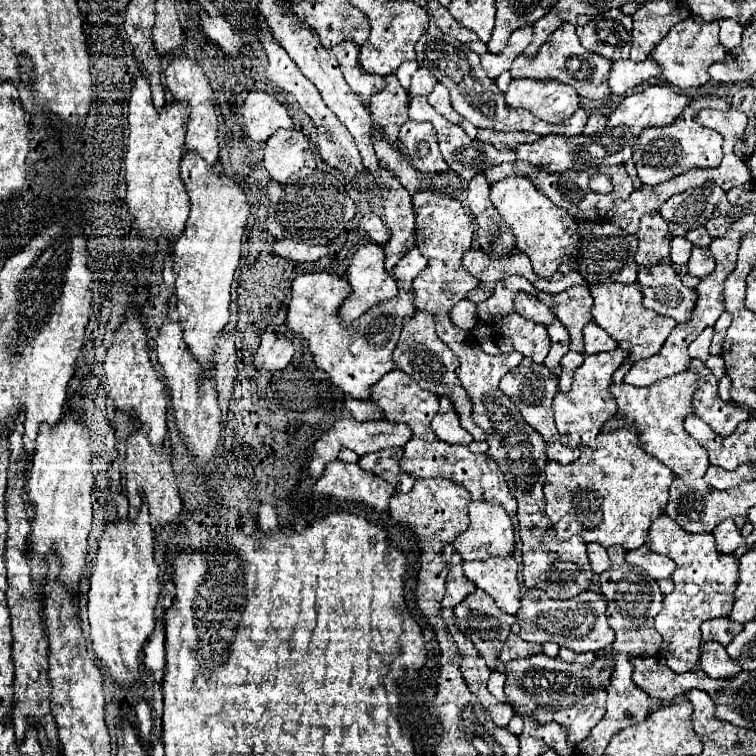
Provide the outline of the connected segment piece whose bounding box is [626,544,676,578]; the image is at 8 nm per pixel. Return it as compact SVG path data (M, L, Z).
M648 544L640 546L638 550L626 552L626 560L628 560L628 564L634 564L634 566L640 566L642 570L646 570L652 578L668 578L676 568L668 556L660 556L660 554L652 552L648 548Z

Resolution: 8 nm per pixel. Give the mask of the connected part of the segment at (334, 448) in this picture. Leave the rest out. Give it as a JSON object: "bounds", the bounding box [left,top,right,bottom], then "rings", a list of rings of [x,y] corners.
{"bounds":[310,418,412,478],"rings":[[[354,418],[350,420],[340,420],[338,424],[334,424],[334,428],[330,428],[314,446],[314,454],[310,458],[310,476],[312,478],[320,478],[324,474],[324,468],[328,462],[336,460],[338,452],[342,446],[358,452],[358,456],[370,454],[370,452],[378,452],[384,448],[396,448],[396,446],[404,446],[408,440],[412,438],[412,430],[408,424],[402,422],[386,422],[386,420],[378,420],[378,422],[356,422]]]}

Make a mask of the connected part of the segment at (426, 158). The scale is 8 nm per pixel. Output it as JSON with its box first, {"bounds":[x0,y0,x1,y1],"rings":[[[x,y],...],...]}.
{"bounds":[400,120,448,174],"rings":[[[408,120],[400,128],[400,144],[406,150],[412,166],[418,170],[418,174],[438,174],[446,172],[448,164],[444,162],[434,126],[430,122],[414,122]]]}

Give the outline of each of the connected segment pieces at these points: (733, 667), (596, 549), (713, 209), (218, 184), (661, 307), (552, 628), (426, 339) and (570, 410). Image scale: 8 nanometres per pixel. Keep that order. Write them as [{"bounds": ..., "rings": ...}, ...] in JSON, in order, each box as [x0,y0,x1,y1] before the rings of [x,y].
[{"bounds":[700,642,742,678],"rings":[[[702,642],[700,664],[702,670],[712,678],[734,678],[742,672],[742,668],[726,654],[726,648],[714,642]]]},{"bounds":[588,544,610,574],"rings":[[[588,544],[588,556],[594,574],[602,574],[610,568],[610,558],[606,554],[606,548],[602,548],[600,544]]]},{"bounds":[660,184,738,236],"rings":[[[716,184],[676,194],[660,208],[660,216],[668,222],[672,236],[684,236],[690,230],[704,226],[710,218],[726,212],[738,212],[738,208],[730,206],[726,192]]]},{"bounds":[174,152,250,370],"rings":[[[186,152],[182,158],[182,180],[190,196],[190,216],[186,228],[174,246],[174,274],[178,296],[178,322],[184,328],[184,340],[198,358],[198,362],[210,370],[216,354],[216,340],[228,322],[230,284],[240,260],[240,244],[250,216],[250,202],[236,184],[216,166],[208,168],[202,156]]]},{"bounds":[638,264,698,324],"rings":[[[670,264],[640,266],[638,282],[644,290],[644,308],[656,310],[662,316],[670,316],[678,324],[692,318],[698,294],[682,284],[680,276]]]},{"bounds":[518,588,614,652],"rings":[[[530,588],[522,596],[522,608],[518,610],[520,638],[526,642],[556,642],[576,652],[598,652],[614,642],[614,630],[606,620],[606,600],[602,594],[586,590],[568,600],[552,600],[540,588]]]},{"bounds":[394,310,486,440],"rings":[[[418,310],[414,314],[414,318],[406,318],[404,320],[404,328],[402,328],[402,334],[400,334],[400,342],[394,350],[394,362],[396,362],[396,368],[404,370],[410,378],[414,378],[420,388],[428,390],[428,392],[434,392],[438,396],[442,394],[448,394],[452,404],[456,406],[456,412],[460,416],[460,422],[462,426],[474,436],[474,440],[486,440],[486,434],[480,426],[474,424],[472,420],[472,402],[470,402],[470,396],[466,394],[466,390],[462,388],[458,376],[456,376],[456,368],[458,368],[458,358],[454,356],[454,352],[438,338],[436,330],[434,330],[434,318],[422,310]]]},{"bounds":[552,348,626,448],"rings":[[[620,348],[612,352],[598,352],[592,356],[584,356],[584,364],[574,372],[574,382],[570,392],[558,392],[558,396],[552,402],[554,408],[554,418],[558,432],[562,436],[562,444],[570,448],[594,448],[596,446],[596,436],[604,422],[618,412],[618,404],[614,402],[614,396],[610,394],[610,384],[612,384],[612,374],[614,370],[624,362],[626,352],[620,352]]]}]

